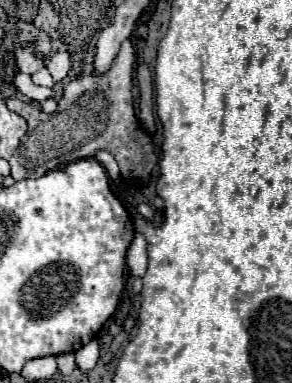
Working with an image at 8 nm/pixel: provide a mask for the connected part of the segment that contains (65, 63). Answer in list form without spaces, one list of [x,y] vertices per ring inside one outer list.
[[[57,52],[57,54],[49,60],[47,68],[49,68],[49,72],[51,72],[51,76],[53,76],[55,82],[63,80],[71,69],[71,57],[69,52]]]

